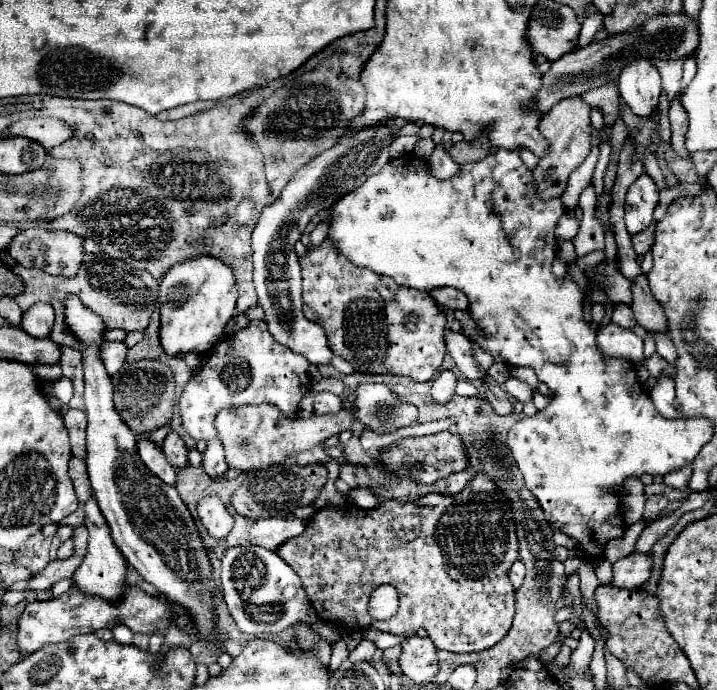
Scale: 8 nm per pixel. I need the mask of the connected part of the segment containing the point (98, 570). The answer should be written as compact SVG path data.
M93 497L85 503L85 527L89 531L89 545L79 569L73 575L73 581L81 591L87 591L91 595L101 595L103 599L109 601L117 601L125 591L125 559L117 551L109 533L109 525L105 523L105 517L101 515L101 509L97 507L97 501Z

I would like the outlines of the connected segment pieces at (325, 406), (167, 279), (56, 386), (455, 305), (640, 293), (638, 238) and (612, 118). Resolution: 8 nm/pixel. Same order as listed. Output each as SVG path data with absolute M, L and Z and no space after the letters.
M323 391L323 393L315 395L313 407L315 407L315 415L333 415L343 409L343 401L341 401L341 397Z
M199 255L183 263L173 265L159 283L159 303L161 303L161 347L169 357L179 353L205 353L223 335L225 325L235 317L235 275L233 269L211 257Z
M63 377L63 379L59 379L57 383L51 383L51 385L43 381L43 391L45 391L45 395L55 395L63 403L69 403L71 397L73 397L73 383L67 377Z
M441 287L437 291L431 291L429 293L439 305L443 307L449 307L449 309L467 309L469 301L465 297L463 291L457 291L457 289L451 289L451 287Z
M639 275L633 281L633 313L635 319L641 327L645 327L647 331L659 331L667 335L667 321L665 321L665 311L659 305L659 301L653 297L647 277Z
M651 223L643 235L633 235L631 239L633 239L633 247L635 247L635 251L637 251L639 255L645 255L645 253L653 247L653 239L655 239L655 225Z
M605 85L593 91L587 91L581 95L589 107L595 107L603 113L605 125L613 127L615 121L621 117L621 105L619 105L619 89L615 85Z

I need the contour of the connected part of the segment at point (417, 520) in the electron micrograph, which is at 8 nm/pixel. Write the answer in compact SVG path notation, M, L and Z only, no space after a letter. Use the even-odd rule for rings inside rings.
M477 473L467 487L457 493L457 495L441 495L441 493L431 493L427 495L427 499L419 499L419 501L407 501L407 503L399 503L397 499L387 499L381 505L377 505L375 509L359 509L355 505L349 505L345 509L319 509L305 525L305 531L293 539L289 539L287 543L283 543L279 547L279 557L301 577L303 581L303 589L307 591L311 603L315 605L321 621L325 623L333 623L341 633L351 633L351 631L359 631L365 627L373 627L385 633L405 633L405 635L413 635L417 633L419 627L429 629L429 637L433 639L437 649L445 649L445 651L453 651L453 653L473 653L473 651L483 651L483 649L491 649L493 645L497 645L511 629L513 623L513 615L515 615L515 589L509 583L509 567L517 561L519 557L519 541L515 535L515 521L513 521L513 513L511 513L511 503L505 497L505 493L497 487L497 483L493 479L489 479L489 475L485 473ZM379 585L393 585L397 589L399 595L399 609L397 609L397 617L391 617L389 621L377 621L369 615L367 611L367 603L369 597L373 593L373 589L377 589Z

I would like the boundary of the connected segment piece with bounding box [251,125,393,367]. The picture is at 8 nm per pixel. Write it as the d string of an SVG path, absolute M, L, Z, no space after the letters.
M373 125L357 131L347 141L341 141L331 149L323 151L321 155L317 155L317 159L311 159L309 165L301 167L301 171L291 177L279 199L263 209L251 237L255 267L253 283L259 295L259 305L265 311L265 323L269 327L269 333L281 345L289 347L293 353L305 355L309 363L317 367L329 363L333 351L327 345L323 327L309 321L301 311L301 267L295 255L295 243L301 239L305 227L313 221L315 215L327 211L335 201L339 201L355 187L361 187L361 183L365 183L369 175L377 173L389 161L391 143L391 129L383 125Z

